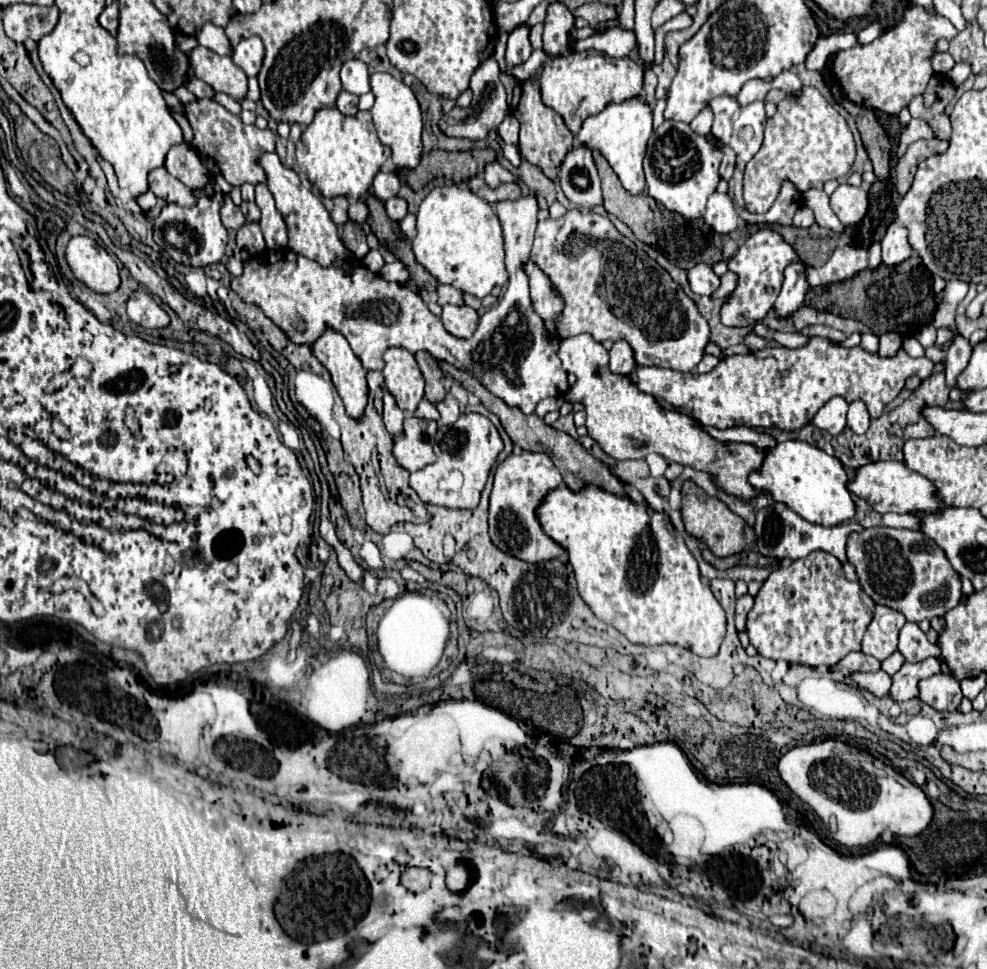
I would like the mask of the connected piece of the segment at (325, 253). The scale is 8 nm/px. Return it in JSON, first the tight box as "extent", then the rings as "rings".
{"extent":[259,154,359,272],"rings":[[[263,154],[259,164],[263,166],[265,174],[267,174],[267,186],[275,198],[277,210],[283,214],[287,230],[289,230],[289,248],[305,258],[311,258],[315,262],[319,262],[321,266],[341,266],[343,270],[351,272],[355,268],[355,264],[359,264],[359,260],[355,258],[353,252],[349,252],[343,242],[337,236],[337,226],[333,224],[329,212],[325,210],[323,202],[311,192],[301,192],[301,180],[299,176],[285,168],[279,162],[277,154]]]}

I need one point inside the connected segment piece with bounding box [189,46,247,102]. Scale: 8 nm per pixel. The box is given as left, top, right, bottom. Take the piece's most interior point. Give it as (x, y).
(219, 72)

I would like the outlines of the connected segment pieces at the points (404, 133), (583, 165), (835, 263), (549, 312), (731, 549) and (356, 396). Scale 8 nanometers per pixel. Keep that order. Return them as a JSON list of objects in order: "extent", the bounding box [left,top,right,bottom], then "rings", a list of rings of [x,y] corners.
[{"extent":[369,72,423,170],"rings":[[[375,72],[375,74],[371,74],[371,92],[375,94],[375,104],[369,112],[373,116],[373,124],[379,134],[379,140],[393,150],[391,158],[399,170],[415,168],[419,164],[419,158],[423,152],[423,146],[421,146],[423,120],[421,120],[419,102],[415,98],[413,90],[387,72]]]},{"extent":[559,144,603,208],"rings":[[[577,144],[561,164],[559,172],[559,184],[565,192],[565,196],[577,204],[579,208],[593,208],[603,204],[601,186],[599,186],[599,174],[591,156],[591,150],[587,146]]]},{"extent":[805,246,867,288],"rings":[[[841,246],[831,254],[829,262],[825,262],[821,268],[805,266],[805,278],[811,288],[817,288],[817,286],[849,280],[865,268],[867,268],[867,250],[865,248]]]},{"extent":[525,262,563,334],"rings":[[[527,262],[525,270],[527,270],[527,276],[529,276],[533,308],[543,318],[545,326],[555,334],[555,318],[561,314],[563,302],[561,302],[559,294],[553,290],[551,280],[533,262]]]},{"extent":[681,480,746,556],"rings":[[[687,480],[681,488],[681,496],[683,496],[683,508],[681,508],[681,516],[683,516],[683,522],[685,522],[685,530],[695,536],[697,540],[705,542],[709,546],[709,550],[715,554],[715,556],[733,556],[733,554],[739,554],[745,549],[745,527],[746,522],[733,514],[721,500],[717,498],[711,498],[707,496],[695,482]]]},{"extent":[311,330,369,418],"rings":[[[325,330],[325,334],[311,346],[313,354],[317,356],[317,360],[329,370],[331,378],[333,378],[333,384],[345,404],[345,410],[351,418],[361,418],[363,412],[365,412],[365,406],[367,406],[367,394],[369,394],[369,386],[367,386],[367,380],[365,380],[365,370],[363,366],[359,364],[359,358],[355,356],[355,352],[351,350],[349,342],[335,330]]]}]

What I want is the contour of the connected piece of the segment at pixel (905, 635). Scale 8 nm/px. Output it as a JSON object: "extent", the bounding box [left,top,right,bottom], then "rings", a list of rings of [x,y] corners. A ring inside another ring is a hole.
{"extent":[899,622,943,662],"rings":[[[905,622],[905,626],[901,628],[901,632],[899,632],[899,652],[905,656],[907,662],[921,662],[929,656],[939,658],[943,662],[943,658],[939,656],[939,646],[931,644],[927,640],[927,634],[915,622]]]}

